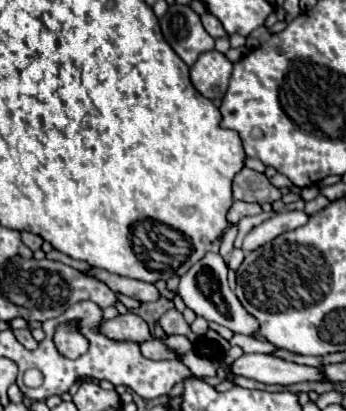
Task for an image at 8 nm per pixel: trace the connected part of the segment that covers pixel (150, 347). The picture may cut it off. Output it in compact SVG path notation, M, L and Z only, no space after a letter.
M154 338L150 342L140 344L142 354L150 360L172 360L178 358L175 352L172 352L160 339Z

